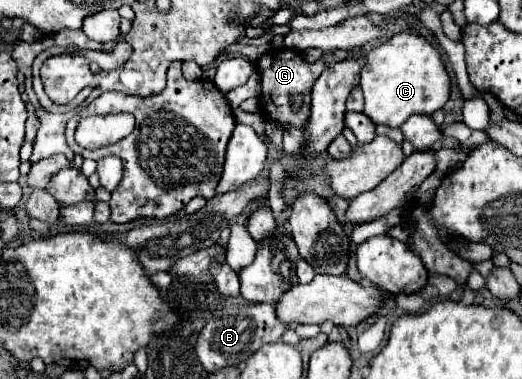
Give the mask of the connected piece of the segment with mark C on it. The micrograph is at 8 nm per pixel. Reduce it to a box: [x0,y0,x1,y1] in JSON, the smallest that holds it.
[360,31,450,127]

